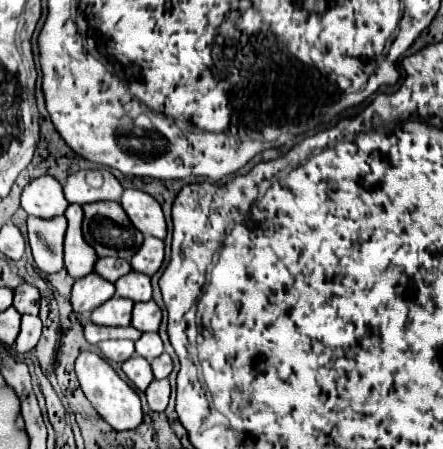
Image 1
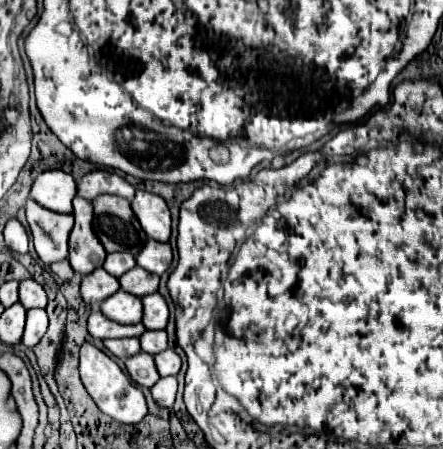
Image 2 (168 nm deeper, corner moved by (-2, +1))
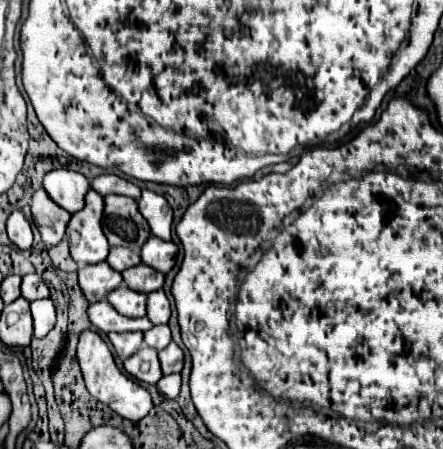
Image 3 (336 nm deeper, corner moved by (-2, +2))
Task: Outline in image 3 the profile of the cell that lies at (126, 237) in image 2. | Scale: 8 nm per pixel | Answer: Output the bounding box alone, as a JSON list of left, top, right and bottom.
[103,196,151,252]

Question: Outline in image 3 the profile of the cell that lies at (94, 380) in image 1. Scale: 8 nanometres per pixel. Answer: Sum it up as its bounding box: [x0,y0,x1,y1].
[77,330,153,422]

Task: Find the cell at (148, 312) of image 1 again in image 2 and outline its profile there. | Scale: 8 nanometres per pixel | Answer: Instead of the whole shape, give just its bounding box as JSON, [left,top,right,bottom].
[143,293,169,329]

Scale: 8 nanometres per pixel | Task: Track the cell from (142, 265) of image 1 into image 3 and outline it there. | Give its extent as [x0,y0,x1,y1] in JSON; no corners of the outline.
[141,236,177,274]

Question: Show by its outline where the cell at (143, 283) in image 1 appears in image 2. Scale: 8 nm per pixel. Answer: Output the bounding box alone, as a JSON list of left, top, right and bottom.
[119,267,159,297]

